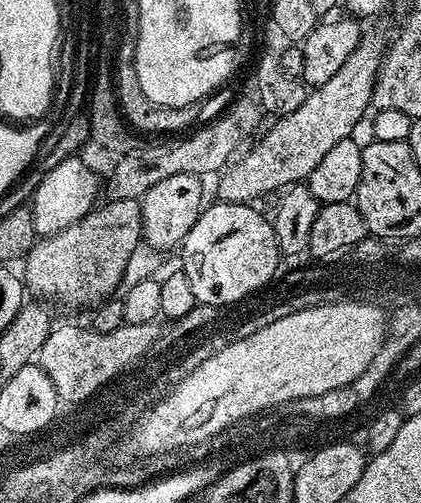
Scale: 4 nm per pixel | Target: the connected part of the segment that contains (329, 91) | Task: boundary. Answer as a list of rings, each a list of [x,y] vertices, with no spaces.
[[[365,33],[358,48],[350,52],[346,64],[338,68],[338,73],[331,80],[326,80],[326,84],[309,92],[296,111],[277,117],[273,121],[276,123],[268,131],[265,129],[219,175],[220,183],[216,186],[217,192],[220,193],[217,194],[219,201],[248,204],[256,200],[252,198],[260,198],[271,190],[280,192],[307,180],[310,172],[318,168],[322,156],[326,156],[326,152],[330,152],[330,148],[334,148],[338,140],[353,137],[352,129],[359,124],[360,117],[370,110],[374,84],[385,53],[385,39],[380,39],[376,34]]]

